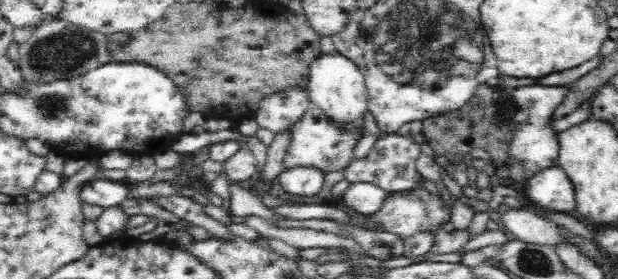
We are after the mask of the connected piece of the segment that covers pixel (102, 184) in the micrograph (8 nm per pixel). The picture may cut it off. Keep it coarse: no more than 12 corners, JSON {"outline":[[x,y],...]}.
{"outline":[[95,180],[80,201],[102,209],[120,207],[132,185]]}

